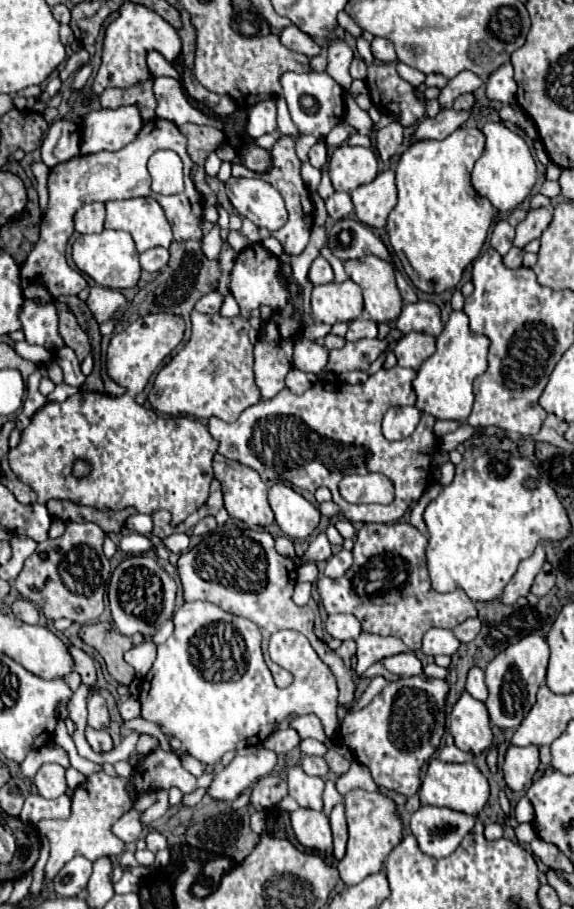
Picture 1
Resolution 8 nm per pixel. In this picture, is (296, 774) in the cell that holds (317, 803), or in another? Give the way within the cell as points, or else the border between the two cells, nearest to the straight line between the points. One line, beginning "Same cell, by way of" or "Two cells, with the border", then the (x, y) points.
Same cell, by way of (303, 790)

